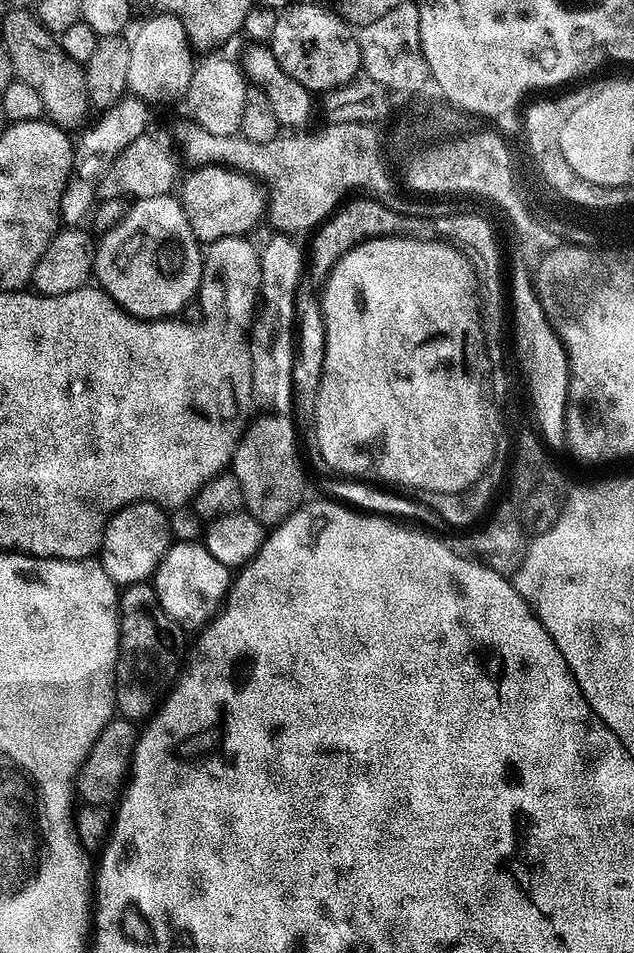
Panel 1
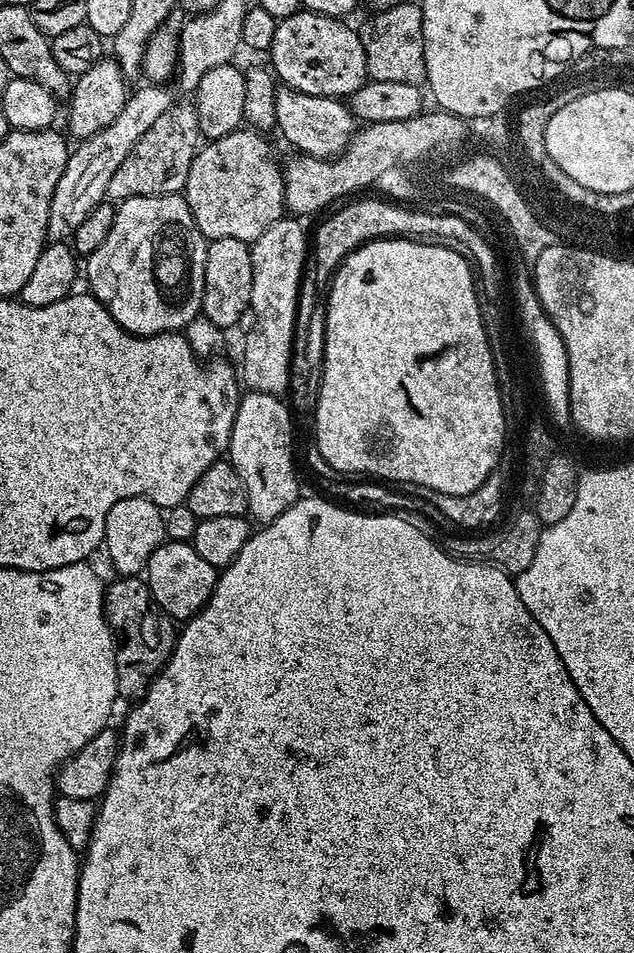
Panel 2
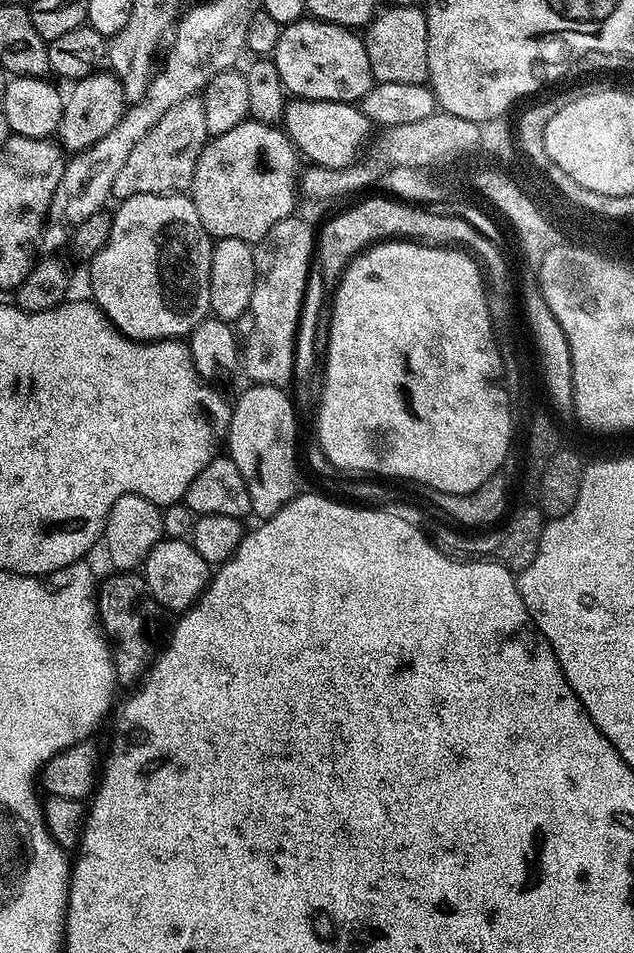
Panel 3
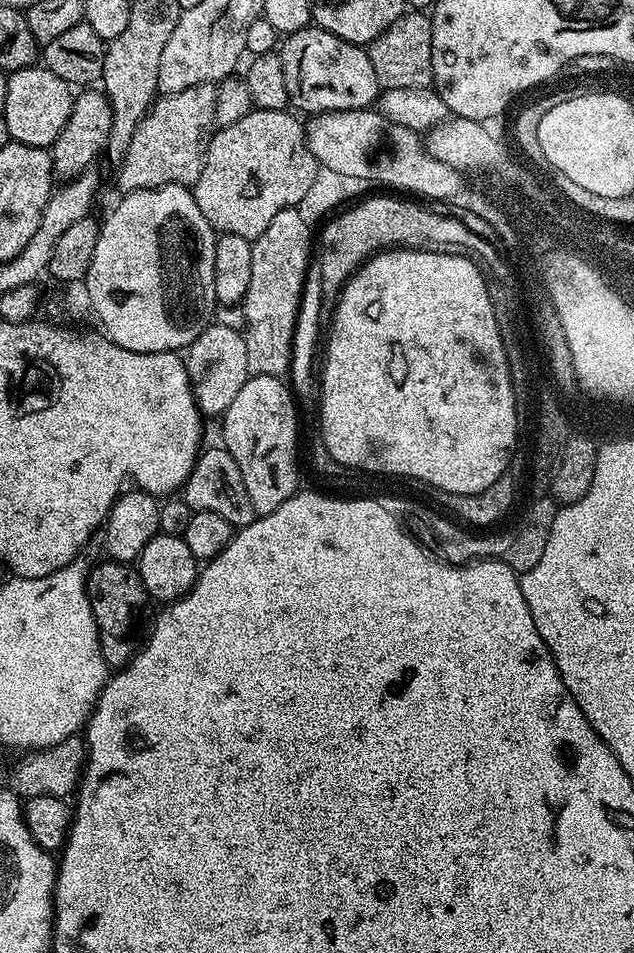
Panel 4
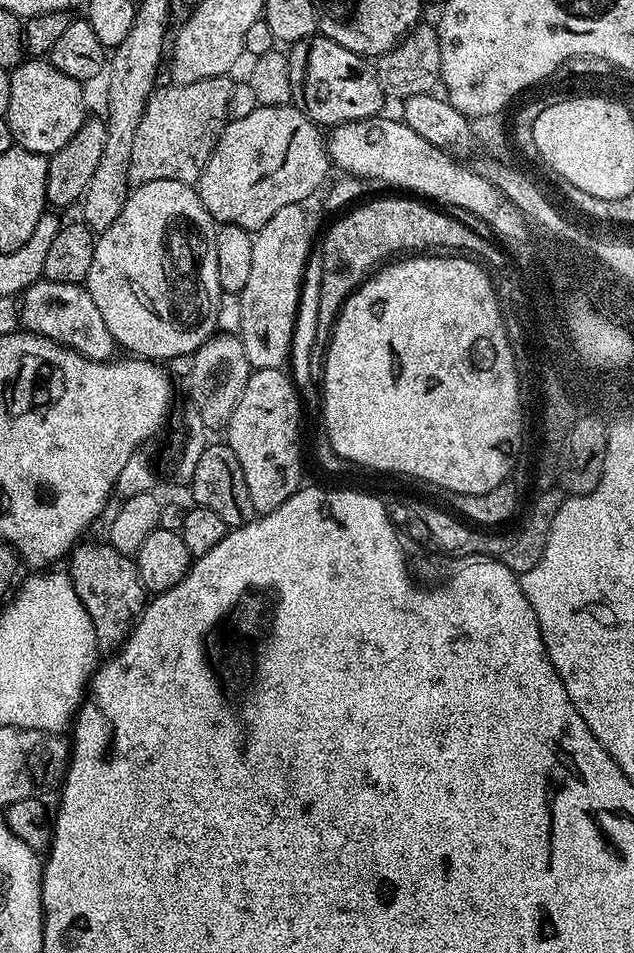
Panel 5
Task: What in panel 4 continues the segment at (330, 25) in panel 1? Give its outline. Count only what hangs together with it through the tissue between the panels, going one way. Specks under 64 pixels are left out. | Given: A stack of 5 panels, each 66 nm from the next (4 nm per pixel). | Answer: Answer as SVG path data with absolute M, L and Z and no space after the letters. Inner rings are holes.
M309 26L287 33L278 54L286 77L288 103L293 109L319 114L372 108L377 103L382 89L378 78L374 78L367 51L359 44L346 42L324 28Z

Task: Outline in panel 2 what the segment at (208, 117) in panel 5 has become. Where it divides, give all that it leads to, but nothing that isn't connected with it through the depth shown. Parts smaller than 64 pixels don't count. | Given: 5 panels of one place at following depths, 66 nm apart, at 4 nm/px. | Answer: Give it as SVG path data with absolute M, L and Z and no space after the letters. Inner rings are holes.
M173 103L166 114L161 114L154 126L146 130L138 142L134 142L134 150L126 154L126 162L114 170L114 178L110 178L107 199L112 202L138 198L139 196L174 196L183 193L186 178L190 178L190 166L194 162L202 137L198 124L198 114L191 103Z

